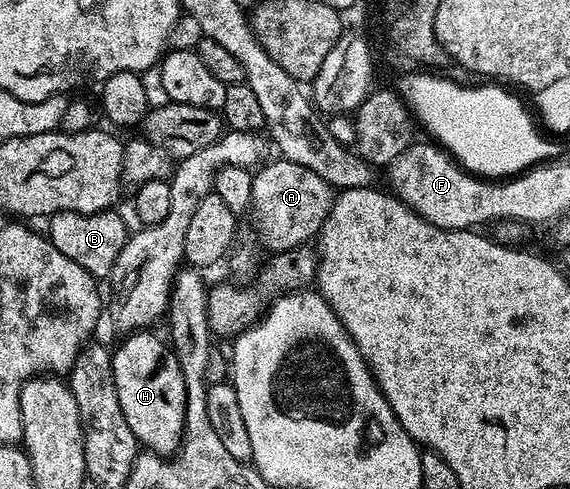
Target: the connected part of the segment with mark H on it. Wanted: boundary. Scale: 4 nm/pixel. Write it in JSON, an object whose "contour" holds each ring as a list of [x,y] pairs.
{"contour":[[[136,331],[126,334],[122,340],[119,346],[114,346],[111,366],[113,383],[117,387],[117,399],[121,403],[121,411],[125,411],[125,423],[129,423],[129,431],[133,431],[144,450],[157,453],[160,457],[172,456],[179,452],[179,446],[183,443],[186,417],[186,385],[175,351],[155,331]]]}

